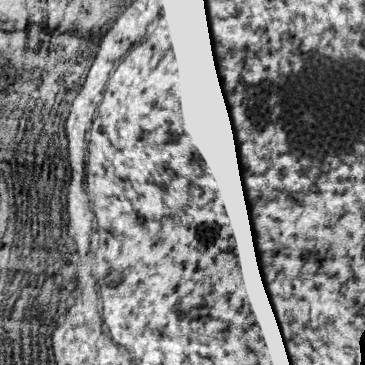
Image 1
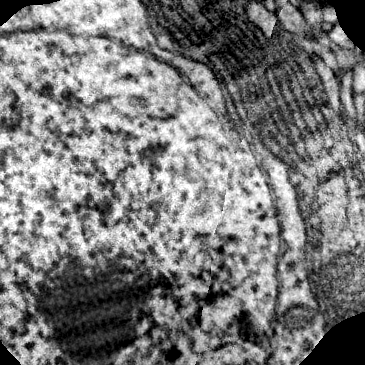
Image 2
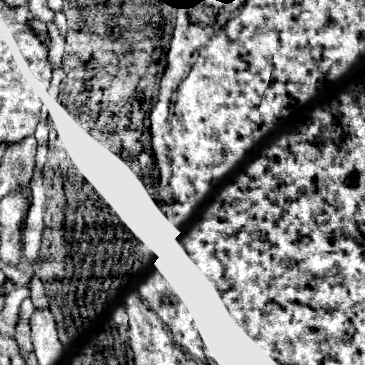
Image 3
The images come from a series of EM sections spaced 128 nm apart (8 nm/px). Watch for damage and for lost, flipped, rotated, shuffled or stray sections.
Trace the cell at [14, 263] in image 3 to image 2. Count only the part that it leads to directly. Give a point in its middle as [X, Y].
[364, 73]

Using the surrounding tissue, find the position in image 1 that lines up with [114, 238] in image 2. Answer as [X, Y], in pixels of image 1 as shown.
[252, 160]

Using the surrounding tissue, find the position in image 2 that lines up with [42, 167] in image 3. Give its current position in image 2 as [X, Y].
[340, 131]

